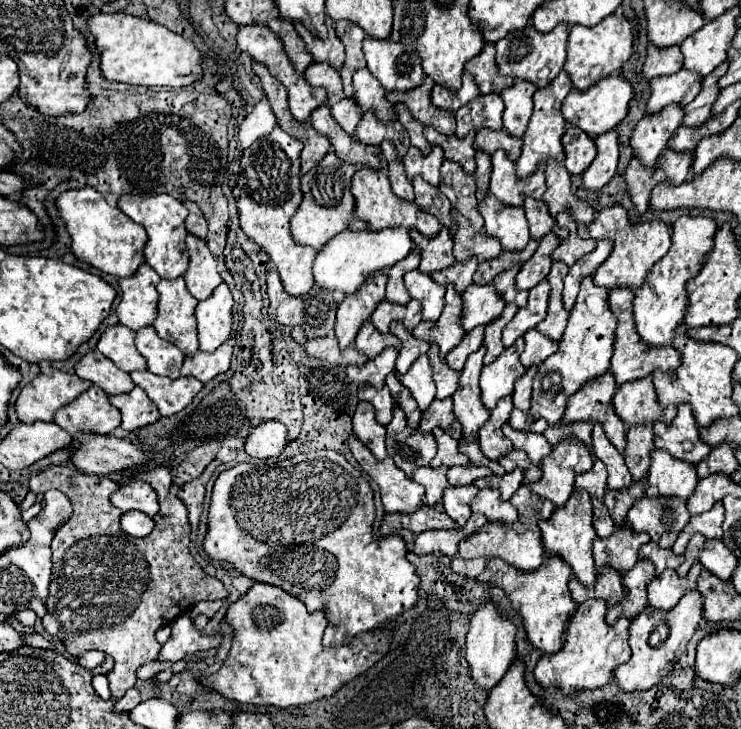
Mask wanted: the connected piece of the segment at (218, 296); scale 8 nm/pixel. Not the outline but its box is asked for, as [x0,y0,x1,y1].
[195,283,233,351]

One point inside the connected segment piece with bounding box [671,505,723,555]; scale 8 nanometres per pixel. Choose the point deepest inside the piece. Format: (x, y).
(709, 524)

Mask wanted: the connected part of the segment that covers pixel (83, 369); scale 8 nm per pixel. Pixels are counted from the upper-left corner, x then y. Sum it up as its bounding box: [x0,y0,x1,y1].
[75,349,135,393]

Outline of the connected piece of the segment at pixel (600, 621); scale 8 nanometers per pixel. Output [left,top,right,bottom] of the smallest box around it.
[535,601,631,695]

